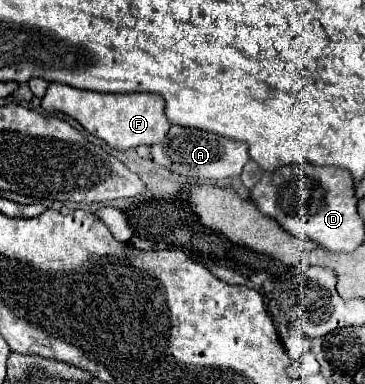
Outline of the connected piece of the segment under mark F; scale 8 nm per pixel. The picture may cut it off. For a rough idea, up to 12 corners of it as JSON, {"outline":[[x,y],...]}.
{"outline":[[51,83],[63,111],[115,149],[155,145],[171,123],[157,93]]}

